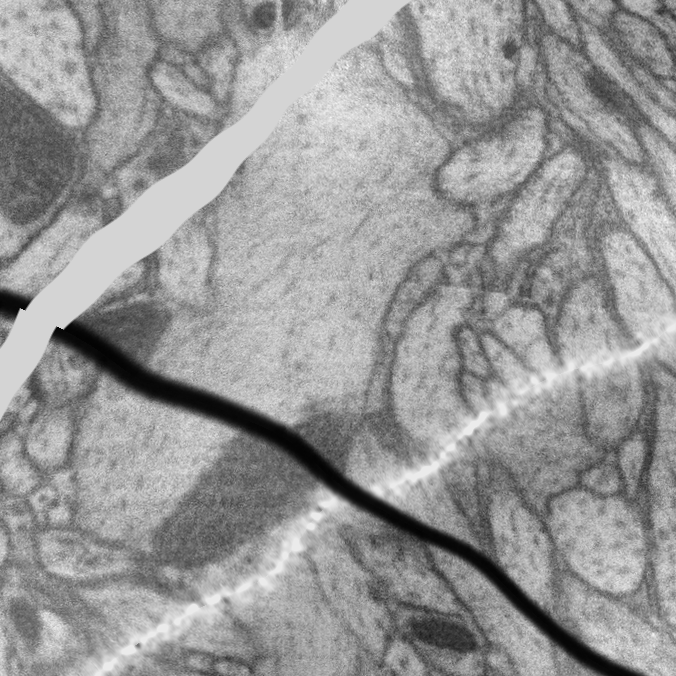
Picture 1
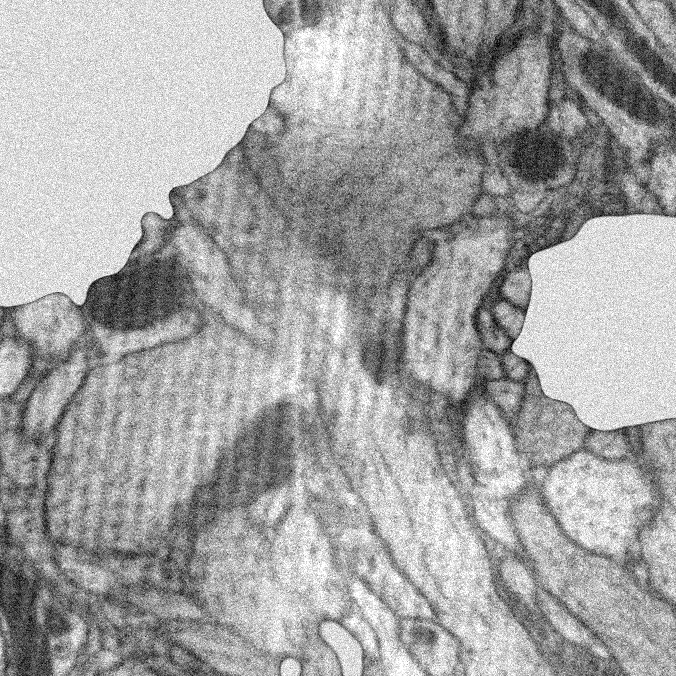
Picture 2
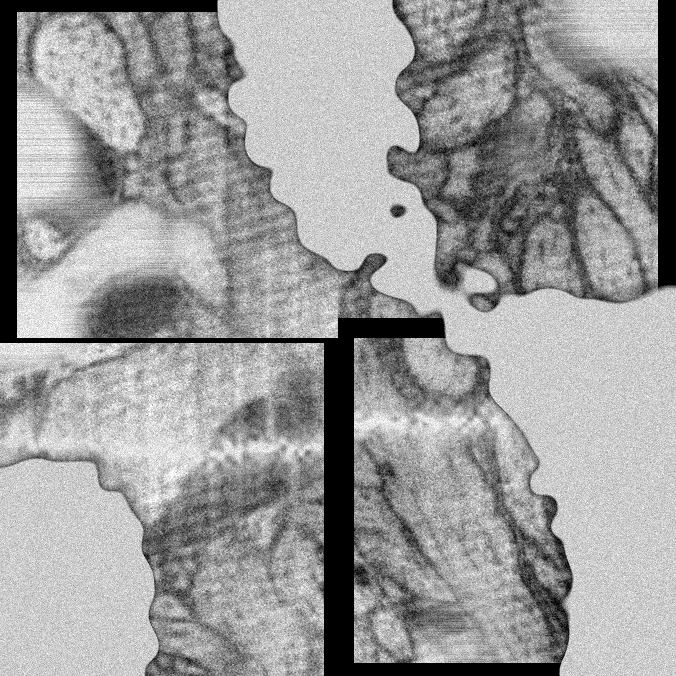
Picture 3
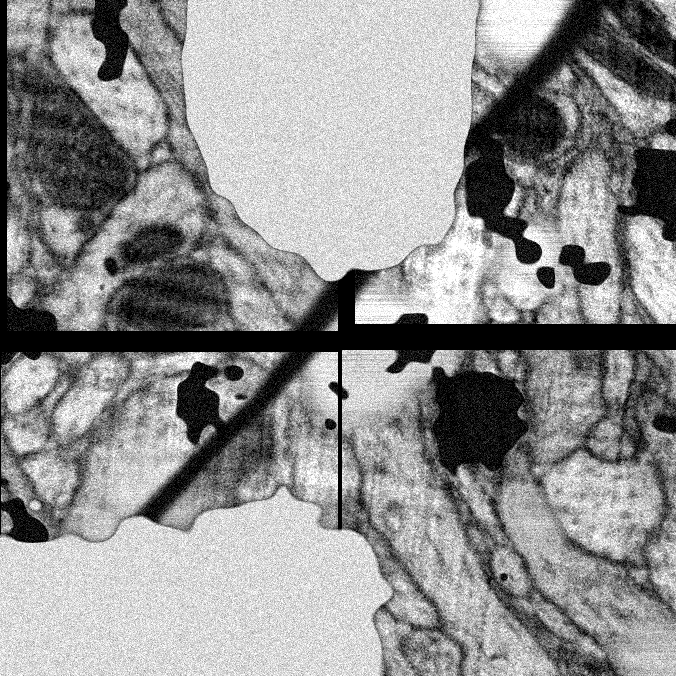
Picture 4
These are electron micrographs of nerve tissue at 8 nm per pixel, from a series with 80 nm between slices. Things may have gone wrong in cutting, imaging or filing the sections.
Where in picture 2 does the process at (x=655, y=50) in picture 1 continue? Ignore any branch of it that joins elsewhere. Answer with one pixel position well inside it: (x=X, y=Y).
(x=659, y=17)

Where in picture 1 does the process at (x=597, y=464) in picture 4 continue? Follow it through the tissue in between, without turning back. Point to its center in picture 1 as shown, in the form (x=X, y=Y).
(x=604, y=540)

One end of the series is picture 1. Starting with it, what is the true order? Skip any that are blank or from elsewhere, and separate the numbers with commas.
1, 3, 2, 4

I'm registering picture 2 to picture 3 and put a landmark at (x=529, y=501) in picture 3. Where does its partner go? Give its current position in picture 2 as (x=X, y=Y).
(x=502, y=516)

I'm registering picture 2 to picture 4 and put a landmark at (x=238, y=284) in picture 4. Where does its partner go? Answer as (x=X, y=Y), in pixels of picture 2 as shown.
(x=211, y=275)

